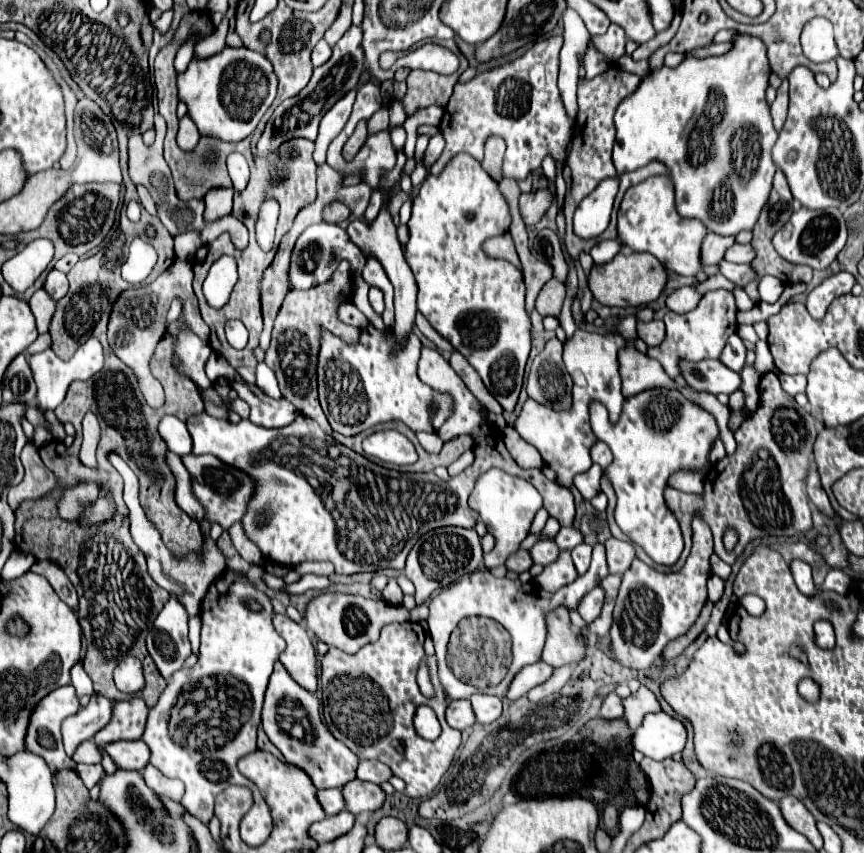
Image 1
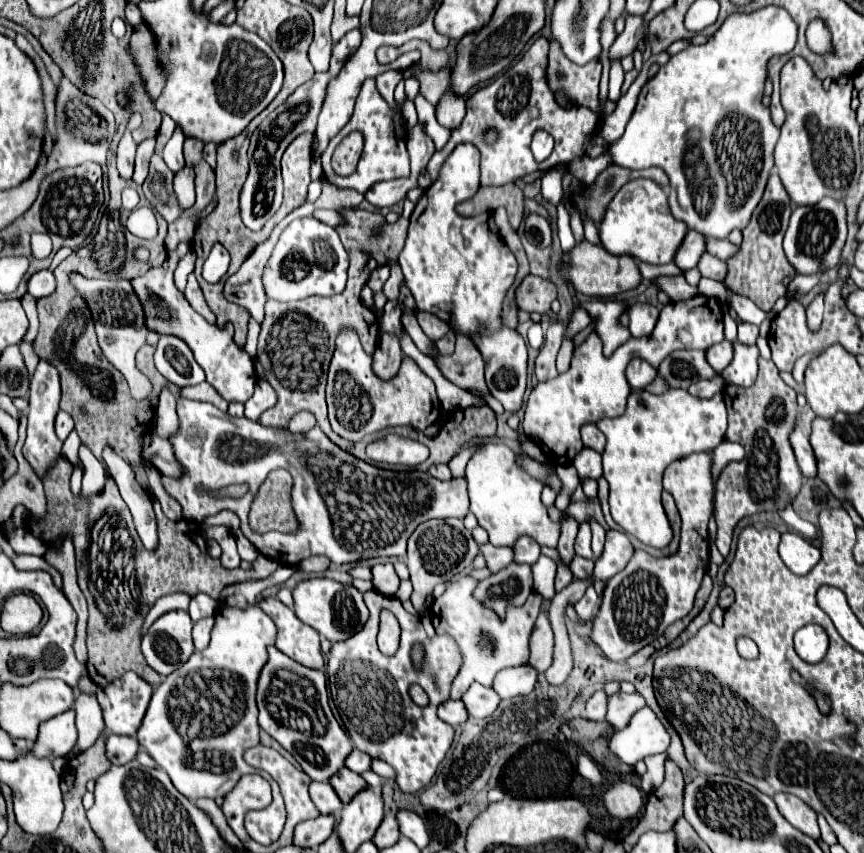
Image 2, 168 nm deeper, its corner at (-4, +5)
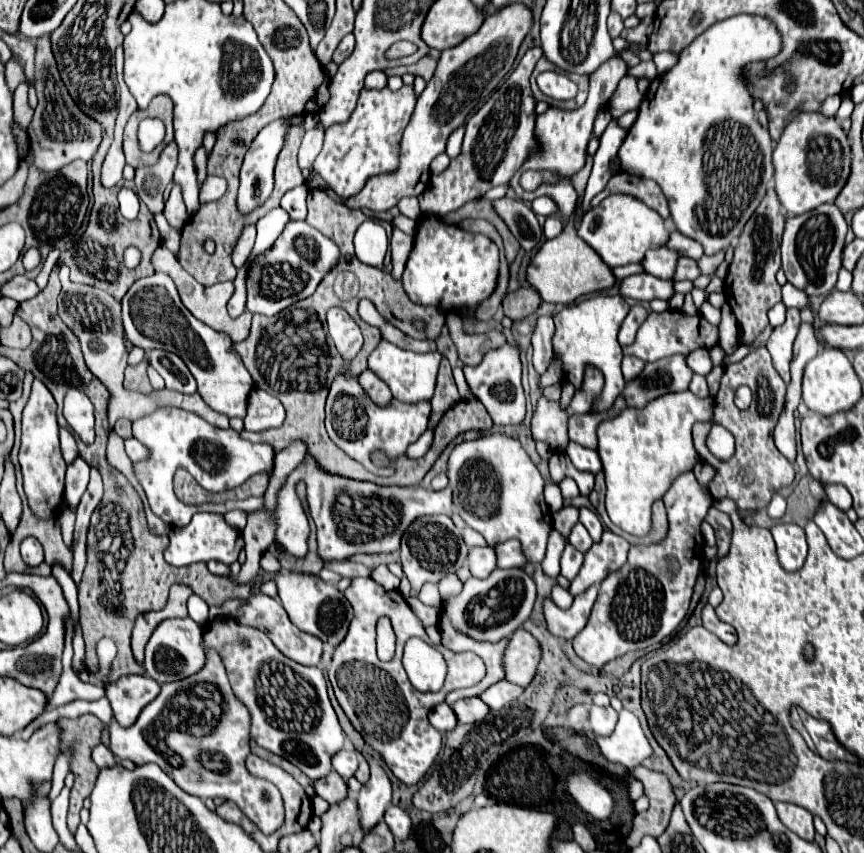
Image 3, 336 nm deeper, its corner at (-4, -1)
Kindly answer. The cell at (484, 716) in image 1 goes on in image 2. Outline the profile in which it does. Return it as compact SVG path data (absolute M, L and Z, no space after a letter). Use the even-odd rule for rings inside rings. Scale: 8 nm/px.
M473 684L461 698L461 702L465 704L469 716L473 718L487 718L495 712L495 708L499 706L499 696L493 688L485 688L481 684Z

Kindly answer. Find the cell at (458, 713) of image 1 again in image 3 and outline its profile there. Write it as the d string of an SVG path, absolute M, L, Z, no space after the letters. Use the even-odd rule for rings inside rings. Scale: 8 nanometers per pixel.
M445 702L437 704L437 706L429 712L429 722L431 722L439 732L451 732L451 730L457 726L455 712L453 712L451 706L447 706Z

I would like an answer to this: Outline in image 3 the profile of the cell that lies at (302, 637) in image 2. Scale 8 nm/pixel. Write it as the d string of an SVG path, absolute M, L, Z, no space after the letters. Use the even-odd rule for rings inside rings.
M251 594L251 598L247 600L247 604L239 610L239 618L237 618L243 626L251 626L251 628L257 628L261 632L265 632L271 642L291 660L299 662L299 664L305 664L305 666L317 666L319 664L319 658L321 658L321 646L323 642L311 634L305 634L301 632L299 628L295 628L287 616L287 612L283 610L281 602L275 600L275 598L269 598L265 594Z

